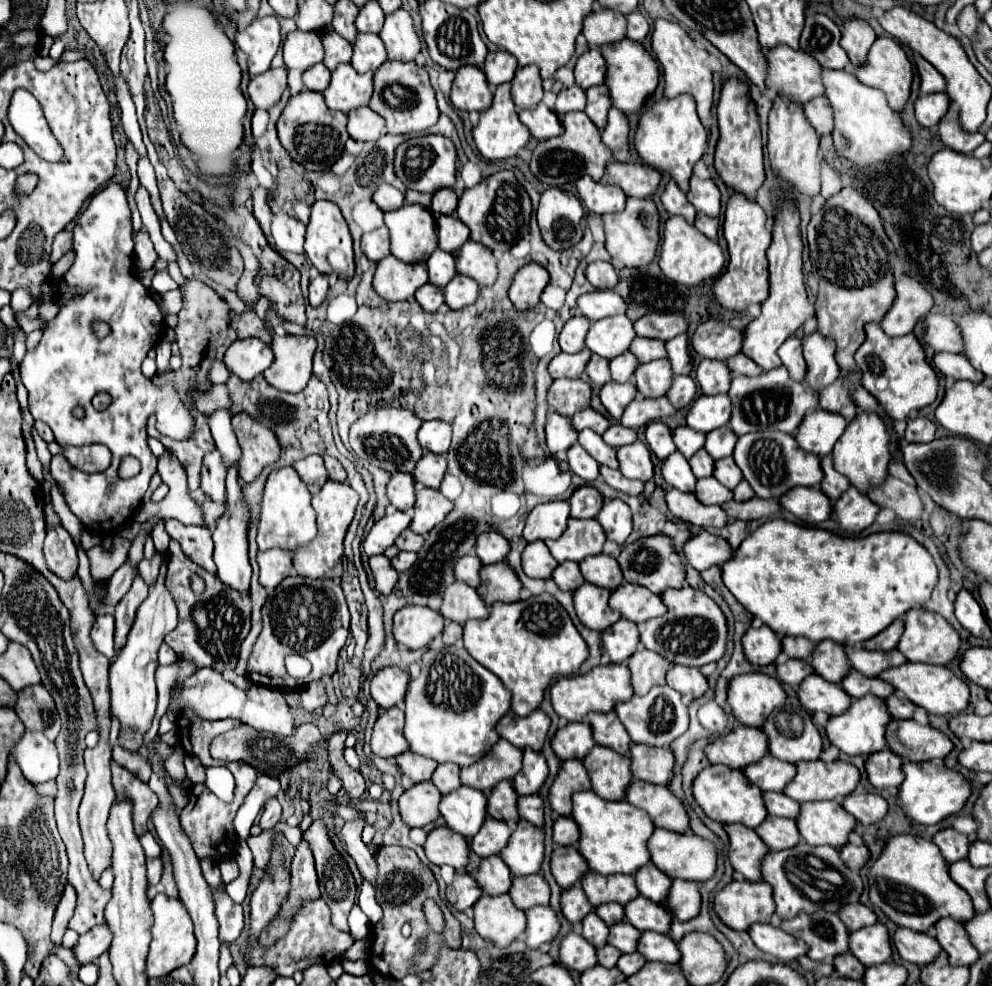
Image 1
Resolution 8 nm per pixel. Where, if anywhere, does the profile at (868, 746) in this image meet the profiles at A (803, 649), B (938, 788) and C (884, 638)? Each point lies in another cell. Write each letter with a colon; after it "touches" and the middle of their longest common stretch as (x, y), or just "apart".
A: apart
B: apart
C: apart

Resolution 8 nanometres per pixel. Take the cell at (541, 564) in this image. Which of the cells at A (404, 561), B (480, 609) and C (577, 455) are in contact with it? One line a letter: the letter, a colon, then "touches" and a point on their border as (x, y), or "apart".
A: apart
B: apart
C: apart

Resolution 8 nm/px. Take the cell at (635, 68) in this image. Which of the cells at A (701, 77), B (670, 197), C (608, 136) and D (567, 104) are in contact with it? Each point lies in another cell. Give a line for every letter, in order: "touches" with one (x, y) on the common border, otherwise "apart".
A: touches (656, 60)
B: apart
C: touches (620, 110)
D: apart

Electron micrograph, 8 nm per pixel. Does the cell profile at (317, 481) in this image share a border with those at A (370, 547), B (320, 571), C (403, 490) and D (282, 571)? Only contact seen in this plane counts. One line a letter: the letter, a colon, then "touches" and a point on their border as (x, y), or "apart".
A: apart
B: touches (320, 488)
C: apart
D: apart

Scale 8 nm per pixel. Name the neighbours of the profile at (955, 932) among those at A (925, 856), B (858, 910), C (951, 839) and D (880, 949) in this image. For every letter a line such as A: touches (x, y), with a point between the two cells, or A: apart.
A: touches (950, 917)
B: apart
C: apart
D: apart

